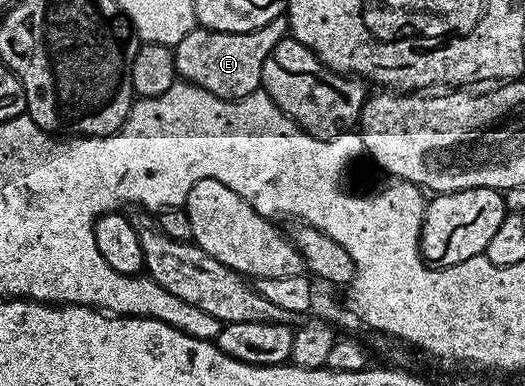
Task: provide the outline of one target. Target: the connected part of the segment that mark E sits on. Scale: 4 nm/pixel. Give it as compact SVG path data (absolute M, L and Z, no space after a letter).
M285 16L272 19L263 29L247 33L225 33L196 27L179 45L173 46L174 62L179 78L200 87L225 101L239 101L251 93L259 92L262 84L264 59L287 36L288 21Z

